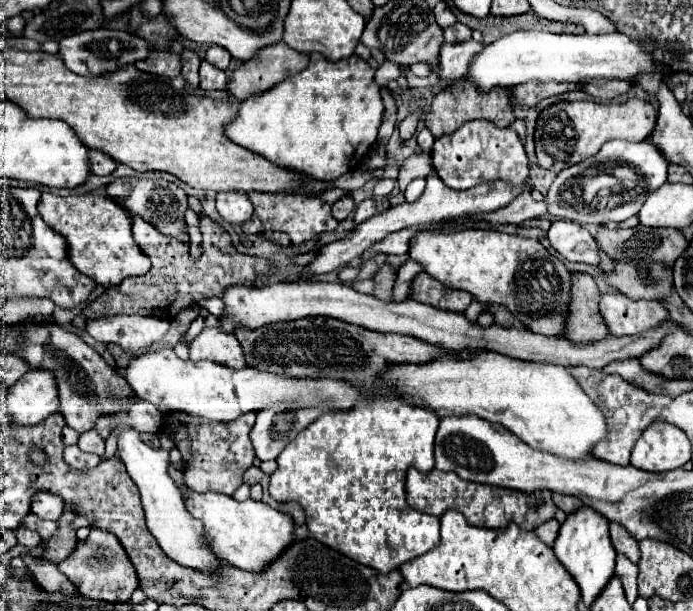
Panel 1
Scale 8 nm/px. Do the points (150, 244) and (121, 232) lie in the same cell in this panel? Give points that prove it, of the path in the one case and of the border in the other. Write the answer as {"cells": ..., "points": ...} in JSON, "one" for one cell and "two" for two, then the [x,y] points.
{"cells":"two","points":[[107,288],[119,285],[127,277],[143,276],[150,269],[149,258],[144,256],[141,248],[135,243],[128,212]]}

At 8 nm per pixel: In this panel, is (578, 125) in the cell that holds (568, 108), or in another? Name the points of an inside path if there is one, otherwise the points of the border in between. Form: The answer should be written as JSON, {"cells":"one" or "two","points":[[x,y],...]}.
{"cells":"one","points":[[579,114]]}

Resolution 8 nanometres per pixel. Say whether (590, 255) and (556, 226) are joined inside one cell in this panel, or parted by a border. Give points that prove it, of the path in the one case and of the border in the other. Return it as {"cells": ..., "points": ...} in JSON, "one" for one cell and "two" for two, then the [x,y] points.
{"cells":"one","points":[[568,255]]}

